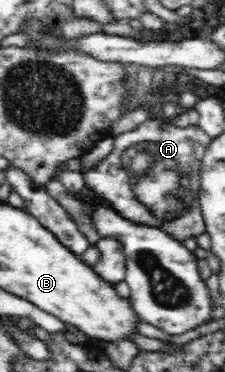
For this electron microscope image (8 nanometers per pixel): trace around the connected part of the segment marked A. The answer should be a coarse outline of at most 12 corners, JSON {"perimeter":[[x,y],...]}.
{"perimeter":[[149,117],[113,136],[85,183],[176,241],[207,232],[209,136]]}

